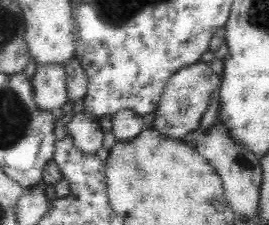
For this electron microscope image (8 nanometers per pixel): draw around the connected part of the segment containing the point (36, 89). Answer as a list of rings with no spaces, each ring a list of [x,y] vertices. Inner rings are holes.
[[[39,66],[30,80],[34,103],[39,110],[61,109],[67,103],[64,66]]]

